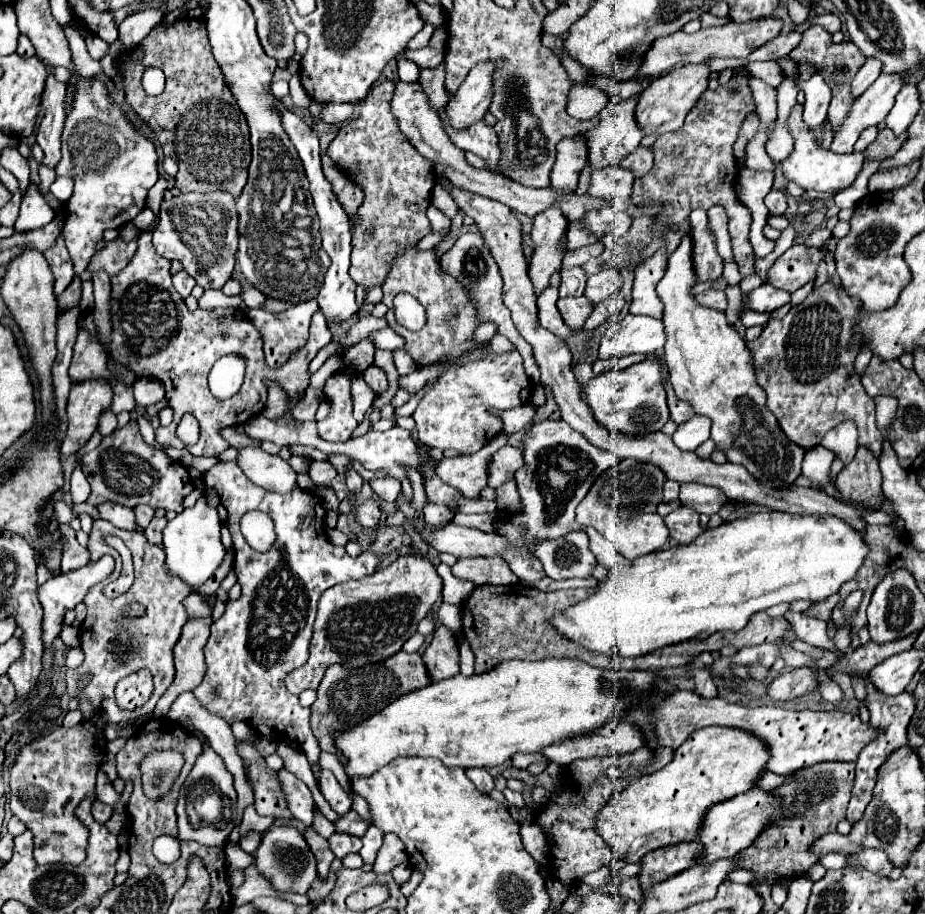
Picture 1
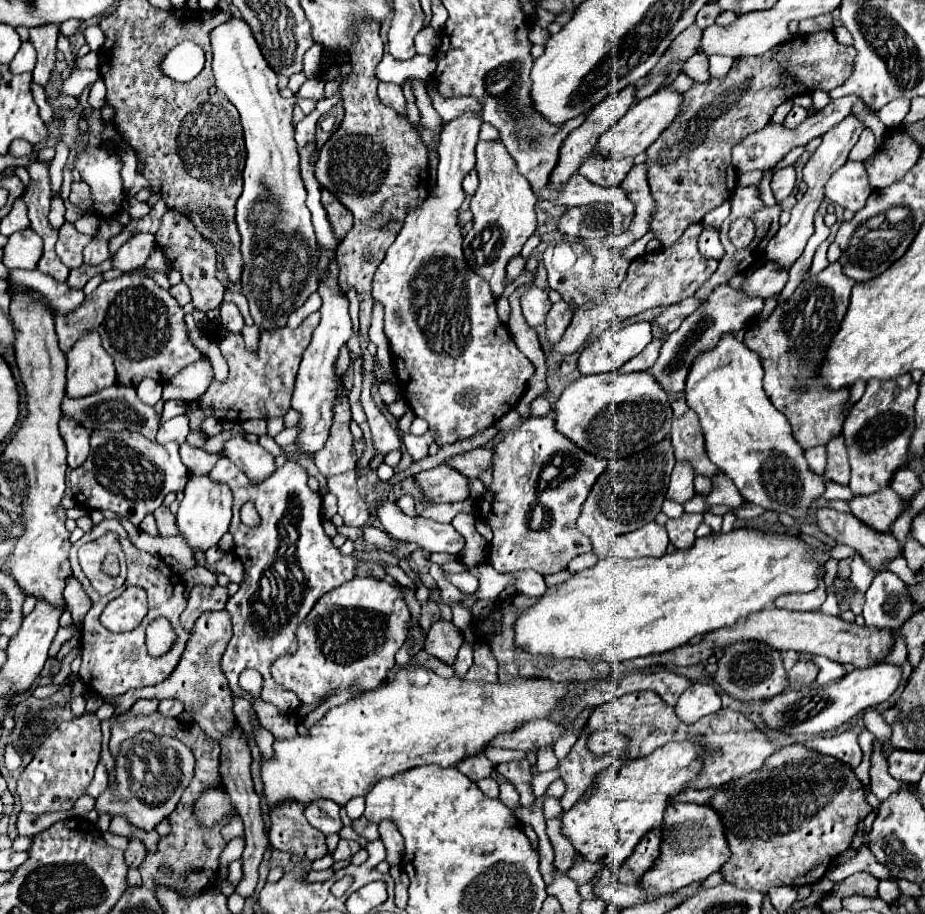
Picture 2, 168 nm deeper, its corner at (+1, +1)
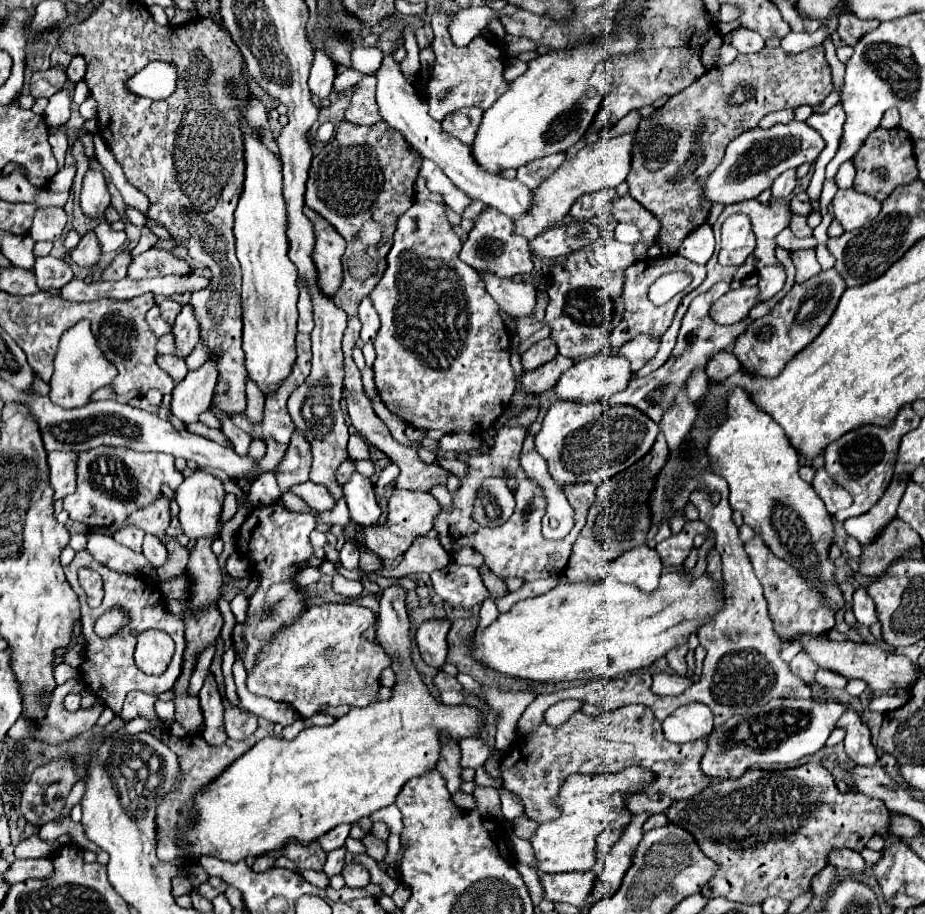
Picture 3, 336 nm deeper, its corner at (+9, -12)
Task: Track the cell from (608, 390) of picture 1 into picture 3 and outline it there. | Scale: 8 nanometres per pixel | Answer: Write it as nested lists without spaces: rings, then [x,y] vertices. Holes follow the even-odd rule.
[[[556,400],[542,422],[542,430],[536,434],[536,450],[546,458],[548,472],[558,484],[572,484],[572,482],[592,482],[602,484],[606,478],[616,476],[618,472],[630,468],[634,462],[638,462],[656,442],[656,436],[660,434],[660,426],[644,416],[638,408],[632,408],[628,404],[618,406],[606,406],[604,402],[596,404],[576,404],[570,400]]]

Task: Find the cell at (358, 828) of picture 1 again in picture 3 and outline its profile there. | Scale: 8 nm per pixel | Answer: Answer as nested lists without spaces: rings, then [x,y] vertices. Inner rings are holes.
[[[368,834],[360,842],[366,846],[368,856],[372,856],[376,862],[384,860],[384,854],[386,854],[386,842],[384,840],[376,840],[372,834]]]

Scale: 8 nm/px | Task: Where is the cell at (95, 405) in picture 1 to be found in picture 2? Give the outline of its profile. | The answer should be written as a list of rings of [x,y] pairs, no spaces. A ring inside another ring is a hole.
[[[62,419],[60,435],[68,447],[68,467],[80,467],[90,451],[90,431],[84,431],[84,427],[76,427],[76,423],[68,423],[66,419]]]

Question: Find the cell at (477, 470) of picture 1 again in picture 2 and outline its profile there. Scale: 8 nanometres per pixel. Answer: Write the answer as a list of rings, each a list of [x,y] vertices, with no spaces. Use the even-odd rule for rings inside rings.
[[[448,465],[416,473],[414,485],[430,503],[456,503],[468,497],[468,479]]]

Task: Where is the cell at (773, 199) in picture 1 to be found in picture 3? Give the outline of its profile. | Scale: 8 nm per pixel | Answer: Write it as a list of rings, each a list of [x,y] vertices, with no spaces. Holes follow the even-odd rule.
[[[788,170],[788,172],[782,172],[774,184],[772,184],[772,198],[786,198],[796,186],[796,172],[794,170]]]

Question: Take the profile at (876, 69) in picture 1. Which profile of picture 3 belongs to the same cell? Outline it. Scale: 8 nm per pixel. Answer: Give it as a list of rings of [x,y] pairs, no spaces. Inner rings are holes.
[[[792,120],[788,124],[776,124],[768,130],[748,130],[728,144],[726,156],[712,172],[712,176],[706,180],[704,196],[710,202],[722,204],[736,204],[748,198],[756,198],[764,190],[770,190],[774,178],[780,176],[784,170],[796,168],[804,162],[812,164],[824,147],[825,142],[819,132],[812,130],[806,122]]]

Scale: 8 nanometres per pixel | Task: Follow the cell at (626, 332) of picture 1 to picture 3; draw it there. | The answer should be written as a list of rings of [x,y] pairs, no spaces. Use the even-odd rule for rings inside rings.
[[[590,356],[584,360],[578,360],[572,368],[568,368],[560,380],[556,382],[556,394],[562,400],[578,400],[578,402],[596,402],[596,400],[608,400],[608,396],[612,396],[614,392],[622,390],[628,380],[632,376],[630,364],[628,360],[624,360],[622,356]]]

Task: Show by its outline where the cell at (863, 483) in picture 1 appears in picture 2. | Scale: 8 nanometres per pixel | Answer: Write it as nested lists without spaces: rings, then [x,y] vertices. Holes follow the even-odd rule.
[[[886,487],[876,495],[854,497],[850,509],[852,515],[864,525],[880,533],[890,533],[892,523],[904,513],[904,503],[890,487]]]

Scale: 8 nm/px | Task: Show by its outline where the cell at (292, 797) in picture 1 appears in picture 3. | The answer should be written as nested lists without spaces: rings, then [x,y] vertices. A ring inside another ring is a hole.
[[[340,824],[340,826],[332,828],[330,832],[326,832],[324,836],[320,836],[318,844],[324,848],[324,852],[332,852],[332,850],[344,846],[344,840],[348,838],[348,832],[350,832],[350,826],[348,824]]]

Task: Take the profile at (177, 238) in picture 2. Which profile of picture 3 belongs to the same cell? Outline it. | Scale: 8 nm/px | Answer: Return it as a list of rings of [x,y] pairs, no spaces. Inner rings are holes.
[[[190,304],[182,306],[180,314],[176,316],[172,332],[176,336],[178,356],[186,358],[192,352],[192,348],[198,344],[198,340],[200,340],[200,324],[198,324],[194,308]]]

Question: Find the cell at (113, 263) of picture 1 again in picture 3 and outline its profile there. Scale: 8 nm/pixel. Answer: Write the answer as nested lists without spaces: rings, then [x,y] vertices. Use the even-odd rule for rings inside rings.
[[[158,246],[132,258],[132,264],[128,266],[128,278],[132,280],[156,278],[156,276],[168,276],[168,274],[182,276],[188,272],[192,272],[188,262],[176,258],[172,252]]]

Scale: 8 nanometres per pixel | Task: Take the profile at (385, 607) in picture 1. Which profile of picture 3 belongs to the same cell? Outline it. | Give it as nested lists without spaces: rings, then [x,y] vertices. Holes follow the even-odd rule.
[[[330,602],[320,606],[310,606],[296,624],[284,628],[270,646],[258,656],[256,668],[248,674],[246,686],[252,694],[268,696],[276,702],[286,702],[298,710],[302,718],[310,718],[318,712],[320,706],[330,704],[348,704],[348,706],[368,706],[376,700],[376,692],[380,690],[380,674],[390,666],[390,658],[384,654],[380,644],[374,644],[364,638],[364,632],[376,624],[376,614],[370,608]]]

